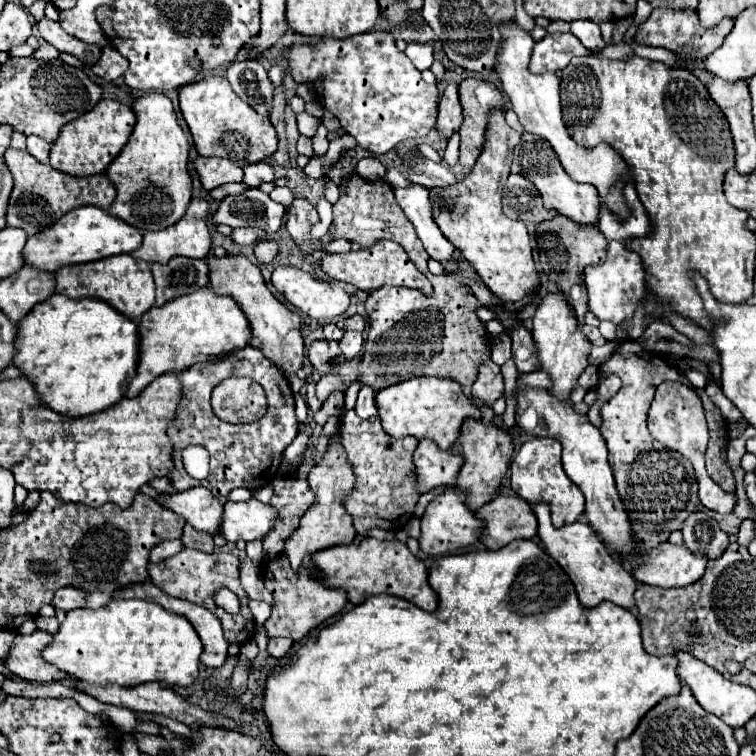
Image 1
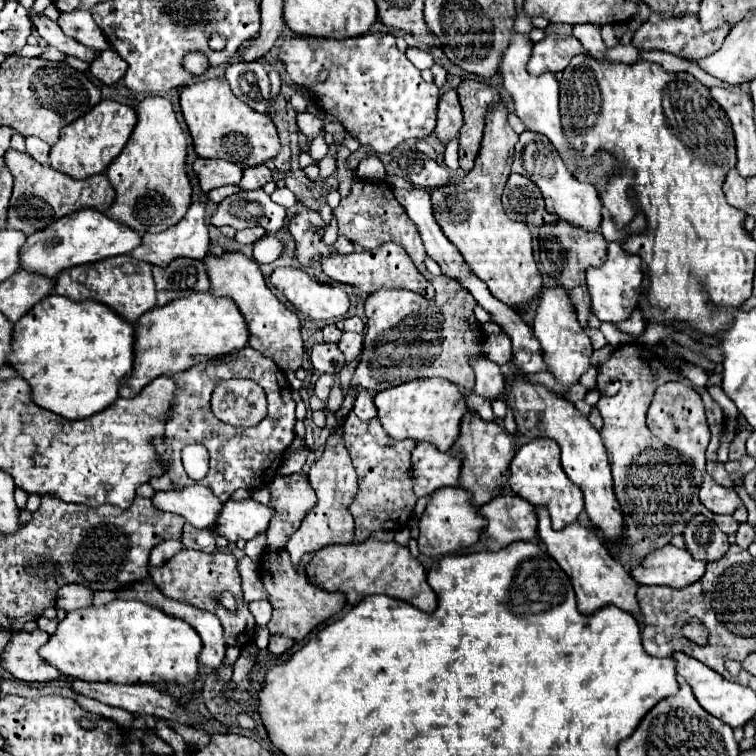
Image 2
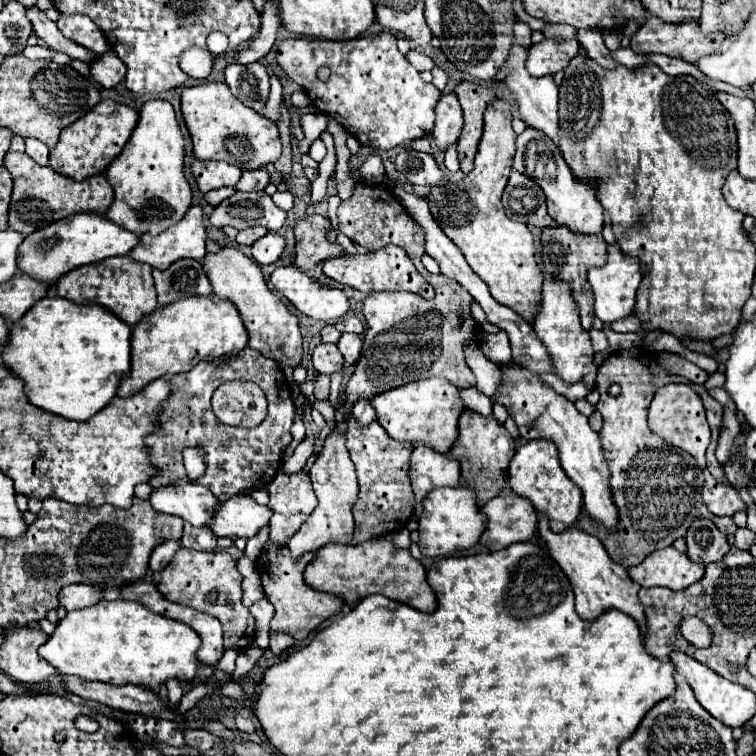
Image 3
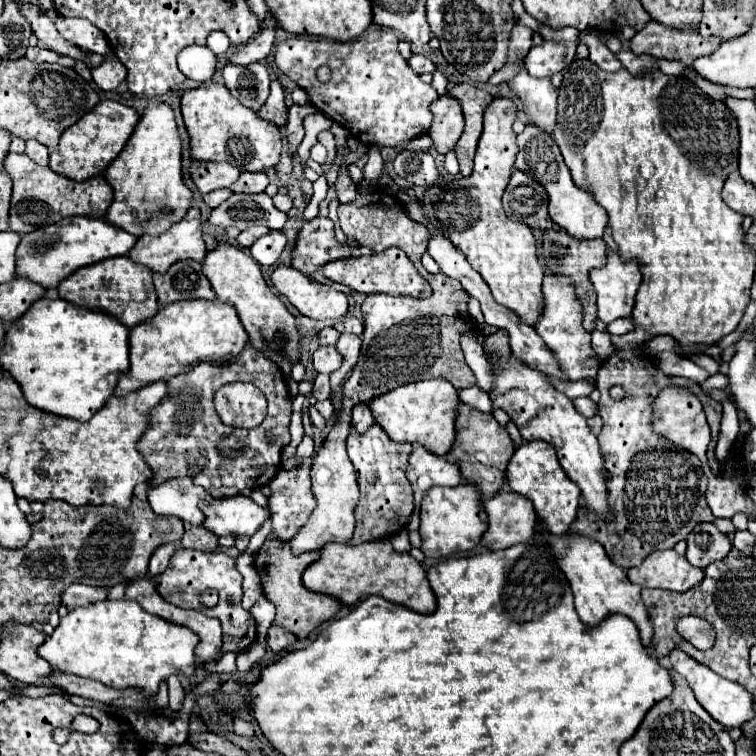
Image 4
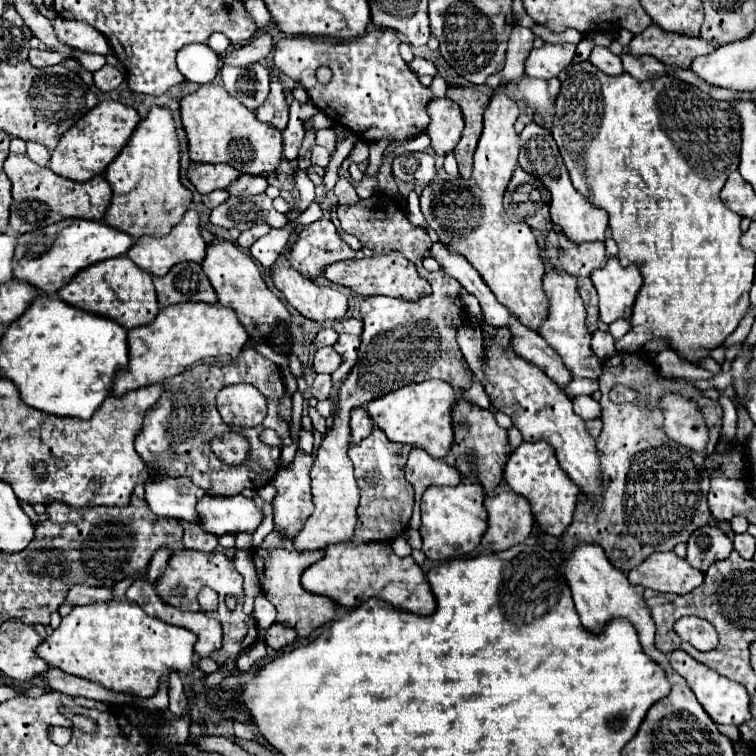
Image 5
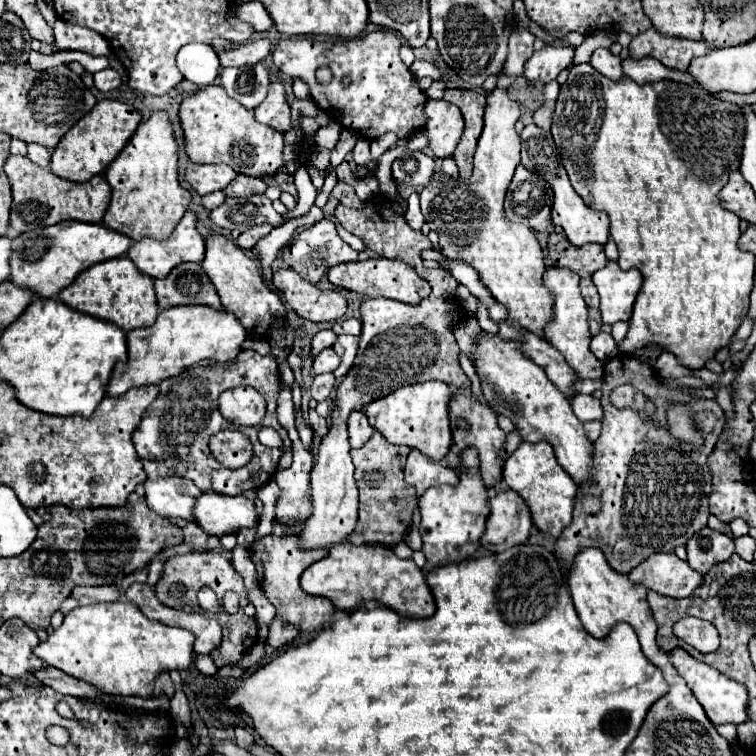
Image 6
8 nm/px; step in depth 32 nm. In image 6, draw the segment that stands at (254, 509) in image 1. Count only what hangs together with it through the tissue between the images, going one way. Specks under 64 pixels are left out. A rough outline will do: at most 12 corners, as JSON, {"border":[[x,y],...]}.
{"border":[[202,492],[196,524],[212,536],[256,526],[246,496]]}

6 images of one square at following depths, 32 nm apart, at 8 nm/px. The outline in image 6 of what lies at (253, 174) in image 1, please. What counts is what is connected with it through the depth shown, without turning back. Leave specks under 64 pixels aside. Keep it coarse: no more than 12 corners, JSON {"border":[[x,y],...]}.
{"border":[[236,176],[222,192],[228,198],[264,194],[262,178]]}

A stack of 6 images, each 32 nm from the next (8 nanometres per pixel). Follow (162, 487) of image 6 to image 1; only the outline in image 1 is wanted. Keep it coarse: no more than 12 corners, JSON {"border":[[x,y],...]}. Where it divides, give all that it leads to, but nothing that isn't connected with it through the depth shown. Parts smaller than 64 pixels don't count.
{"border":[[208,488],[158,494],[156,502],[196,530],[220,528],[222,504]]}

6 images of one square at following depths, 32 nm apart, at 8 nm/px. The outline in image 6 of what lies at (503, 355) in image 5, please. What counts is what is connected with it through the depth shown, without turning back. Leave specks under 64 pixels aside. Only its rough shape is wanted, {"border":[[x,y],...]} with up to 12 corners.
{"border":[[498,334],[474,338],[486,402],[526,442],[550,442],[576,484],[592,442],[544,370]]}

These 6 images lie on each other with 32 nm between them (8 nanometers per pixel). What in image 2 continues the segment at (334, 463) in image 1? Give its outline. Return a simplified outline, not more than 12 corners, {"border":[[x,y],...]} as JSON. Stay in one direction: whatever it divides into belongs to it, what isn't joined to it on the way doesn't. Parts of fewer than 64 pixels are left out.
{"border":[[330,436],[308,478],[318,504],[286,544],[350,544],[358,480],[344,438]]}

